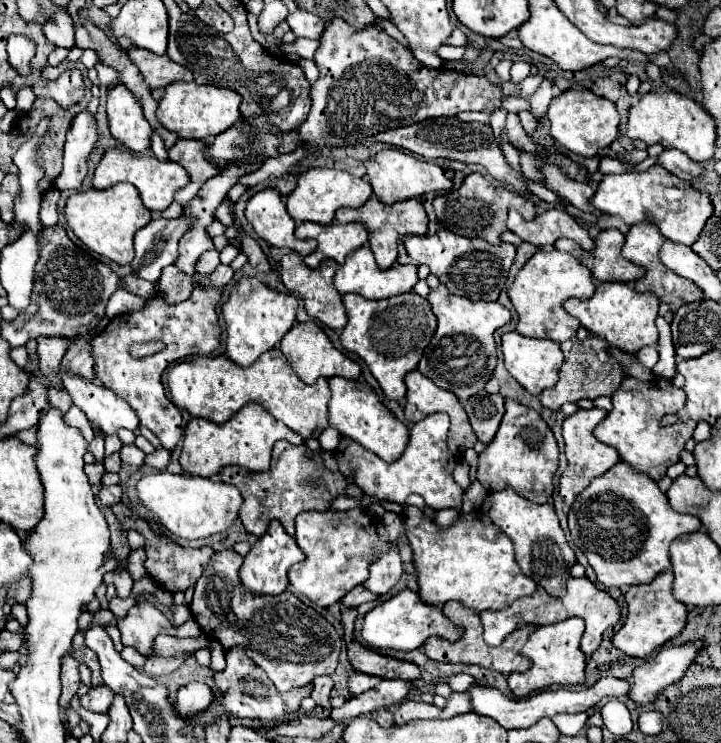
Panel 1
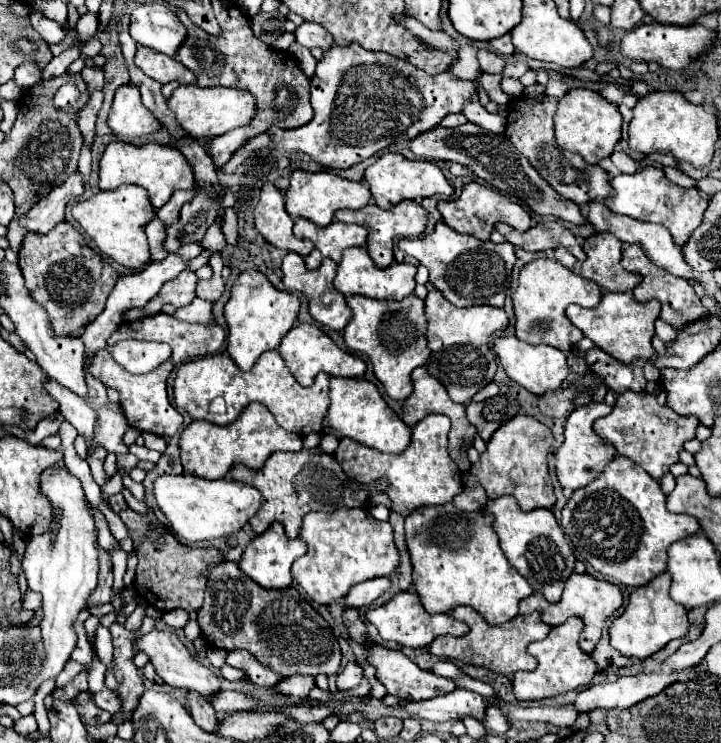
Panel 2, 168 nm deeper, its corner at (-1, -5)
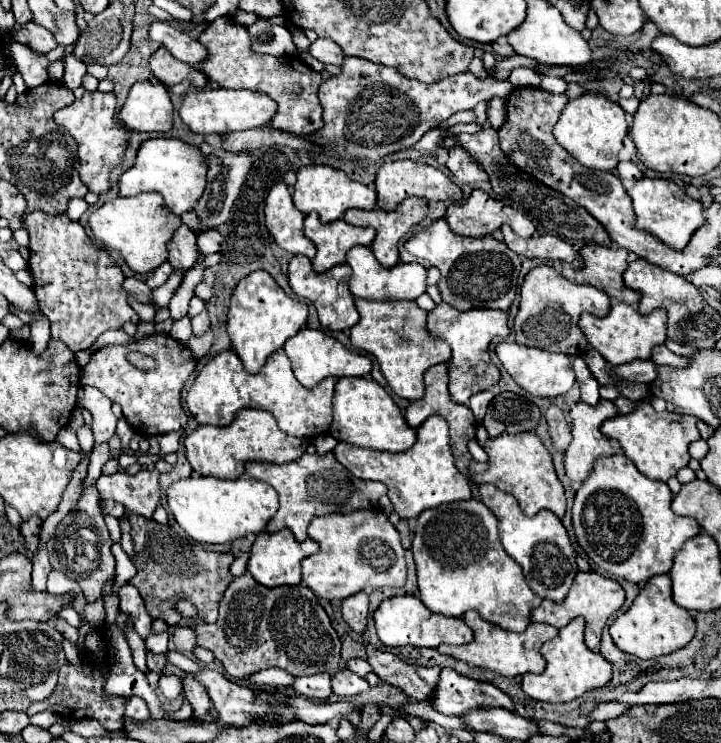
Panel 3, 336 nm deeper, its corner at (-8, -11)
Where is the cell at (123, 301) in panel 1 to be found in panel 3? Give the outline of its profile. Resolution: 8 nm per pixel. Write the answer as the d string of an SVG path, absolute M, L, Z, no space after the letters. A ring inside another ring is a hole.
M186 315L180 320L175 321L169 335L174 339L177 339L180 343L187 345L192 336L191 319Z

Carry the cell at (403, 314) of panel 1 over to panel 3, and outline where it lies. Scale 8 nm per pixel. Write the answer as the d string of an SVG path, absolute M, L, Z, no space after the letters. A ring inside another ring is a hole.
M355 299L355 307L361 319L349 329L351 345L375 355L375 359L383 367L383 377L387 379L393 393L409 401L421 399L425 391L423 373L437 363L447 363L451 357L451 347L445 341L435 339L427 331L427 311L423 311L415 301Z

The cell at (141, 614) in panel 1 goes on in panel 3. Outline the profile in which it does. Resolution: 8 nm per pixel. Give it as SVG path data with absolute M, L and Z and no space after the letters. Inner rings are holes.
M203 667L199 673L195 673L195 679L207 689L223 723L247 727L251 723L259 723L271 713L265 703L255 703L255 695L249 687L229 681L219 671Z

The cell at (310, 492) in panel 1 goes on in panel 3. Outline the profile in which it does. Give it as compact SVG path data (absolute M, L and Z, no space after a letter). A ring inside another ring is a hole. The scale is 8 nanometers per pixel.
M329 451L325 455L305 453L301 459L275 465L275 463L247 463L245 475L269 483L279 493L279 509L267 523L265 531L275 533L281 529L291 529L297 541L307 539L307 527L317 515L331 513L353 513L365 509L379 509L379 497L387 493L385 483L361 481L353 477Z

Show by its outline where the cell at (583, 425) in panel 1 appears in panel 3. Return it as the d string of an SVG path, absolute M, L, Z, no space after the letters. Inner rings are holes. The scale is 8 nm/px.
M601 399L597 405L587 405L587 403L575 403L571 407L571 419L573 419L573 425L571 425L571 433L573 433L573 439L565 451L565 471L567 471L567 477L571 479L573 483L573 489L577 489L587 477L589 473L593 471L593 465L597 459L601 457L609 457L609 455L617 455L621 453L621 445L615 441L615 439L609 439L605 437L599 427L603 421L615 417L619 411L617 407L613 405L613 401L605 401Z

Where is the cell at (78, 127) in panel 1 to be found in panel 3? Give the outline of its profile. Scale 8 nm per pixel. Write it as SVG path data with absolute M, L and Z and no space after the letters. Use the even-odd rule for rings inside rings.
M71 199L69 201L69 207L67 207L67 215L69 215L69 219L75 219L75 221L79 221L79 217L87 211L87 201L85 199Z

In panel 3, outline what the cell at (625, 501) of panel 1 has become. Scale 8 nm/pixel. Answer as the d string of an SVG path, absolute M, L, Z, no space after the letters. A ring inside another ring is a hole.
M623 453L611 455L605 459L597 459L597 467L589 475L589 479L583 481L575 495L573 503L573 529L577 543L581 549L589 555L589 559L595 563L595 567L601 573L621 577L625 581L643 585L647 583L653 575L667 573L671 569L673 557L679 553L683 543L691 537L695 537L701 527L693 517L679 517L671 511L671 491L667 483L663 481L653 481L645 477L631 459L627 459Z

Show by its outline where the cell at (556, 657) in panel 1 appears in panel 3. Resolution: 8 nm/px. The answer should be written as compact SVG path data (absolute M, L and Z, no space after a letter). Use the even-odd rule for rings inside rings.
M575 617L567 627L559 629L559 635L553 637L551 641L543 643L541 655L547 661L547 667L541 675L535 673L525 673L521 679L521 689L525 695L533 701L547 701L547 703L567 703L583 693L603 687L611 679L611 663L603 659L599 653L593 653L587 649L583 641L585 633L585 621L581 617Z

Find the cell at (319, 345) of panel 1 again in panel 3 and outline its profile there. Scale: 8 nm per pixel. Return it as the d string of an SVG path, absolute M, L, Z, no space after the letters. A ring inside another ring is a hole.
M303 327L295 337L291 337L283 345L283 351L291 359L297 381L307 389L313 389L325 377L337 377L337 379L339 377L367 377L371 373L371 359L369 357L347 351L337 339L325 335L319 329Z

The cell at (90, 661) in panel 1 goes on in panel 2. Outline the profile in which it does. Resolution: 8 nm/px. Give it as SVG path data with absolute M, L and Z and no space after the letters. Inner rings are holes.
M80 614L74 625L72 625L72 629L74 629L77 634L77 641L76 647L74 647L74 651L72 651L70 657L72 657L74 661L82 663L82 665L90 665L90 661L92 661L92 649L90 649L88 637L86 637L84 623L80 622Z

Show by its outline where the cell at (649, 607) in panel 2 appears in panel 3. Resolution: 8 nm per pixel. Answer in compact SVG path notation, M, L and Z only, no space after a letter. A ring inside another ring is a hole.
M655 575L643 585L631 609L613 621L613 625L609 627L609 633L621 651L633 653L635 657L641 657L641 659L655 659L685 647L695 635L695 621L689 611L673 603L671 577Z

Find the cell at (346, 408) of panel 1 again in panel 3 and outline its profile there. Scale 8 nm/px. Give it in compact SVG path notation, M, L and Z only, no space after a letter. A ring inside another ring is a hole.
M341 377L335 385L333 397L333 423L329 433L337 441L347 441L357 447L401 453L415 445L415 429L405 423L399 407L389 393L369 377Z

